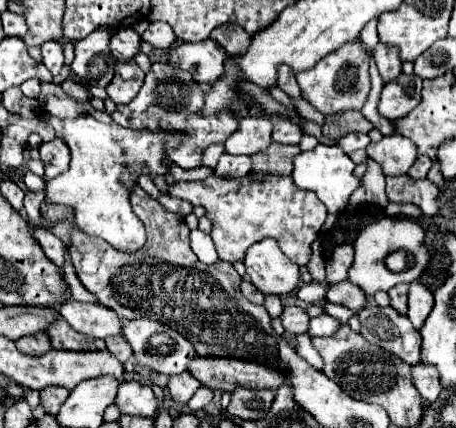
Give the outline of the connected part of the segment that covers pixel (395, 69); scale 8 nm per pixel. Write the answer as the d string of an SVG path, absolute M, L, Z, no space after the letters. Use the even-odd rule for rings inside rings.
M379 42L377 48L373 50L373 58L377 62L377 68L379 68L383 82L389 82L401 74L401 58L399 58L397 48Z

